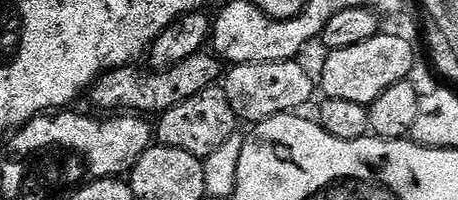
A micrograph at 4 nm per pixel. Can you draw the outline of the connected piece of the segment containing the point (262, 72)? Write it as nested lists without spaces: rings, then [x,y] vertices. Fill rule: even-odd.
[[[293,59],[288,61],[276,61],[275,63],[235,63],[225,72],[220,86],[222,92],[228,97],[228,105],[232,105],[234,114],[238,116],[243,124],[253,125],[262,123],[273,115],[285,115],[297,112],[310,99],[310,94],[316,91],[316,83],[310,80],[310,75],[302,71],[298,75],[299,64]]]

